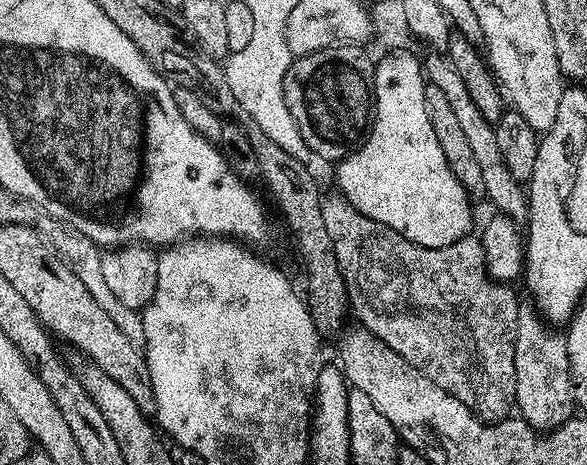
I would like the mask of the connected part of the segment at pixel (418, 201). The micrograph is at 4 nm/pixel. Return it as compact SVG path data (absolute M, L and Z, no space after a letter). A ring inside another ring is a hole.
M387 51L376 60L373 68L375 114L364 141L336 164L336 188L364 216L395 229L413 244L439 248L454 243L449 239L453 235L453 227L449 227L449 215L453 215L449 203L471 203L471 200L451 173L436 140L427 116L426 97L422 97L421 107L413 107L413 103L381 103L378 99L381 95L424 95L427 76L423 63L410 51ZM453 187L462 191L461 199L449 195Z

